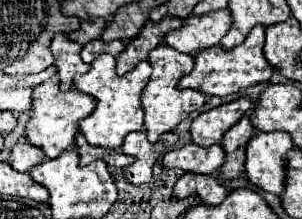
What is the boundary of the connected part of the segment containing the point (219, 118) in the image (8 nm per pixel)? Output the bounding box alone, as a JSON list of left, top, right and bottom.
[190,96,252,148]

